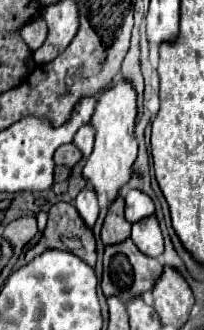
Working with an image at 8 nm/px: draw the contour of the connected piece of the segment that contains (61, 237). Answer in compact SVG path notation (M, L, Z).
M57 207L55 211L51 209L49 221L47 221L47 229L43 233L43 239L39 239L39 243L35 247L29 249L29 253L25 255L25 261L33 261L37 255L41 255L47 249L59 249L59 251L69 251L73 255L77 255L79 259L83 259L87 265L95 267L97 261L97 249L95 249L95 237L91 233L91 229L83 227L81 221L59 221L63 213L63 207Z

